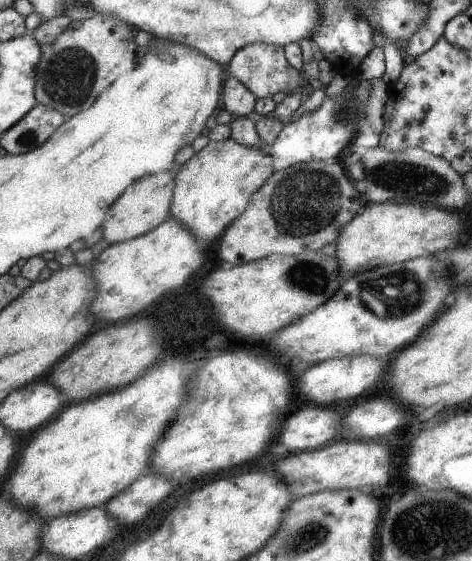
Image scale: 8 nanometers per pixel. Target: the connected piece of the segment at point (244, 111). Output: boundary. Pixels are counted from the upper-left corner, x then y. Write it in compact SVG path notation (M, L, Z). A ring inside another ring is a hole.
M229 77L223 91L223 108L233 118L252 116L256 108L256 96L240 80Z

